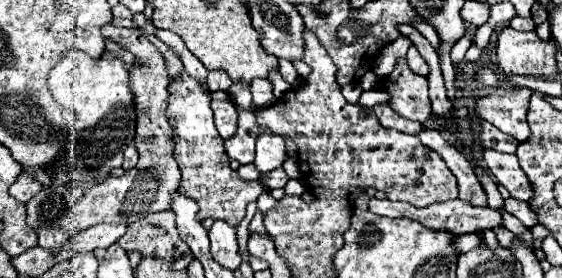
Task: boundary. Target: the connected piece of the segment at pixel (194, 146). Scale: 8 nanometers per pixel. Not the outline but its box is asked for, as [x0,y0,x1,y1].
[167,74,265,228]

